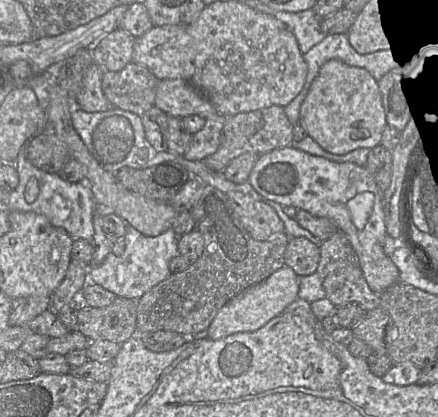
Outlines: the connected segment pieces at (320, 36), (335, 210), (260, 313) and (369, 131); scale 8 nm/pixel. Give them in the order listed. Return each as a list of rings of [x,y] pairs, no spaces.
[[[313,9],[302,12],[274,12],[274,17],[282,21],[294,34],[303,55],[322,42],[327,35],[321,30],[321,19]]]
[[[292,146],[260,156],[249,183],[265,198],[331,220],[349,239],[370,289],[378,295],[399,282],[399,269],[384,252],[383,194],[366,166],[338,163]]]
[[[284,265],[263,282],[244,290],[225,304],[206,330],[207,338],[218,340],[235,333],[253,332],[262,328],[299,298],[299,287],[299,276]]]
[[[330,60],[322,66],[300,107],[299,123],[325,151],[345,155],[359,148],[381,145],[387,127],[378,82],[365,69]]]

